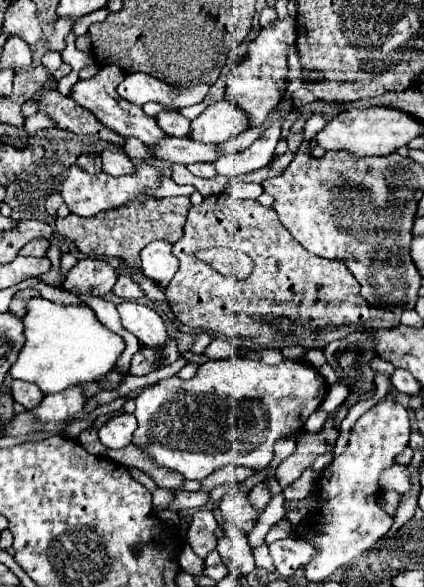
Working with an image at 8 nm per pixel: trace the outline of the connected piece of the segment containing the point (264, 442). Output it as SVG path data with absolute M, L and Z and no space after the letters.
M250 358L208 360L190 380L172 376L144 388L138 394L138 428L134 432L132 444L138 446L146 456L150 456L158 466L180 472L188 480L204 480L208 474L226 464L246 464L262 470L262 466L268 466L274 456L274 442L278 438L296 434L304 426L308 416L316 412L316 408L320 408L326 392L326 380L308 362L284 360L276 366L268 366L260 360Z

